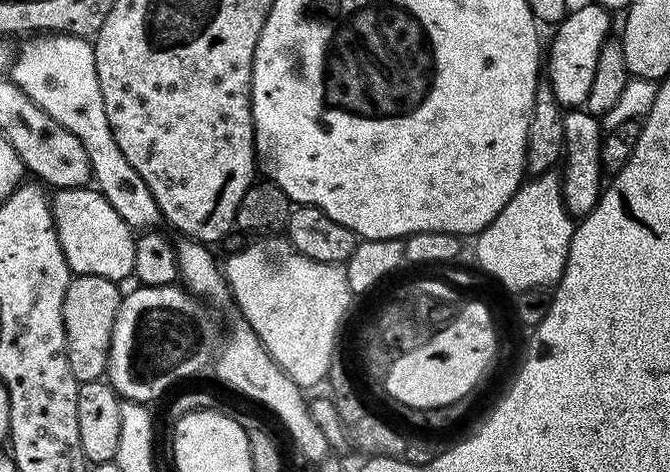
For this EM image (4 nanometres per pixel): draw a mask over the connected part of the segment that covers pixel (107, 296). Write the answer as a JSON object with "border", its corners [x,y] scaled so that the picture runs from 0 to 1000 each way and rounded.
{"border":[[[140,581],[109,583],[99,606],[99,631],[93,640],[96,739],[99,767],[104,767],[104,792],[110,792],[118,816],[148,805],[161,786],[164,716],[170,708],[170,674],[176,674],[182,633],[179,610],[175,595]]]}

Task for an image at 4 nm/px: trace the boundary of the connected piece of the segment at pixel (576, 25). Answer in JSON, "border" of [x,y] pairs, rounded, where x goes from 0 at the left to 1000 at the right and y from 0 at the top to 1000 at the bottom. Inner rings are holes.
{"border":[[[888,4],[858,17],[828,53],[824,95],[819,102],[816,95],[815,102],[815,167],[824,176],[833,216],[848,233],[864,231],[875,216],[875,199],[881,199],[887,167],[887,148],[893,142],[893,112],[899,108],[899,89],[904,89],[915,66],[915,36],[907,19]]]}

